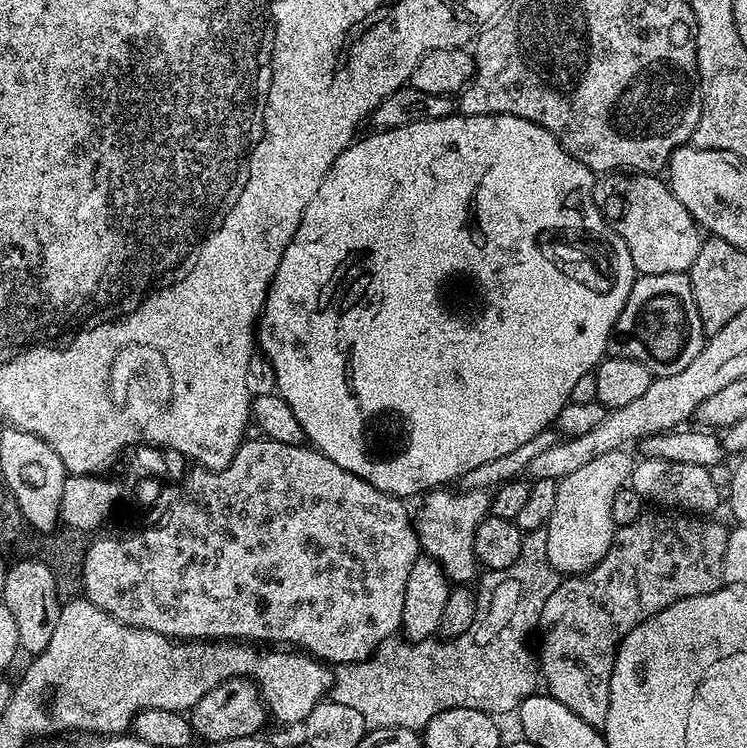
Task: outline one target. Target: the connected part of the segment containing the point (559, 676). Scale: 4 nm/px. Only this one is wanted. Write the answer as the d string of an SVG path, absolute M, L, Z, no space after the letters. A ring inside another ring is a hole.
M660 510L645 511L632 524L617 527L610 550L589 572L569 575L546 598L538 625L538 672L548 683L547 695L562 706L574 710L578 718L590 722L590 726L603 729L606 714L610 714L610 678L614 670L614 658L620 644L646 618L666 610L674 602L691 596L710 594L724 584L722 558L726 558L726 542L729 529L715 524L712 518L697 518L691 514L665 514Z

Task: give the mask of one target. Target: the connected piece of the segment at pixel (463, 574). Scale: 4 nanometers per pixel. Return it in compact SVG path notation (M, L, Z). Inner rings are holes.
M447 487L437 488L419 501L420 509L415 509L414 523L416 537L423 555L436 560L448 575L449 581L456 586L468 586L473 582L478 569L474 554L474 534L478 526L490 512L490 496L487 491L479 492L473 488L448 492Z

